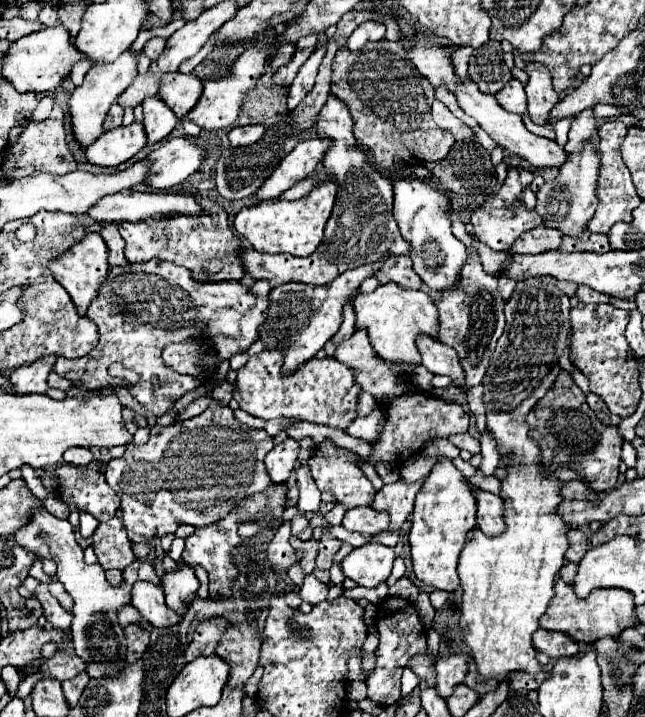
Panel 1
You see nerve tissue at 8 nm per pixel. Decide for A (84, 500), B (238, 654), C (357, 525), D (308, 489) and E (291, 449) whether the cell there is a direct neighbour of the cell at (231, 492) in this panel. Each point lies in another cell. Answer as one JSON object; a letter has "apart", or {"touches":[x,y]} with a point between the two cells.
{"A":{"touches":[113,489]},"B":"apart","C":"apart","D":"apart","E":{"touches":[265,465]}}

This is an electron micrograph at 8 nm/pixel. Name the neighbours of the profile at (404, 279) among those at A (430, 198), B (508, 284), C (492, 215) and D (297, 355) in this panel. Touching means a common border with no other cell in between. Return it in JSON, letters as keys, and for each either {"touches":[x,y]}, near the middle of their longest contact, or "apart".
{"A":{"touches":[414,270]},"B":"apart","C":"apart","D":{"touches":[382,264]}}

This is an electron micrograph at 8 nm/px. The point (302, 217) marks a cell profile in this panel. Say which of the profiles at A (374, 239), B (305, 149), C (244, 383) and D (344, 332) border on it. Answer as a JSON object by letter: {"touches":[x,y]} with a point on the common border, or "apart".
{"A":{"touches":[323,232]},"B":{"touches":[267,199]},"C":"apart","D":"apart"}

